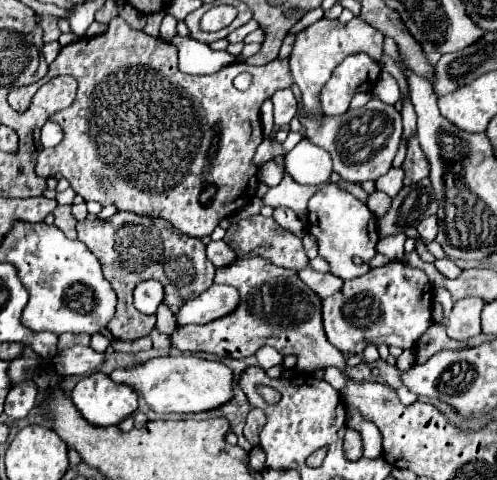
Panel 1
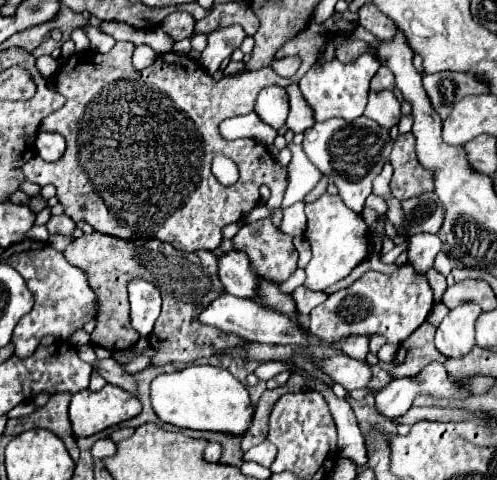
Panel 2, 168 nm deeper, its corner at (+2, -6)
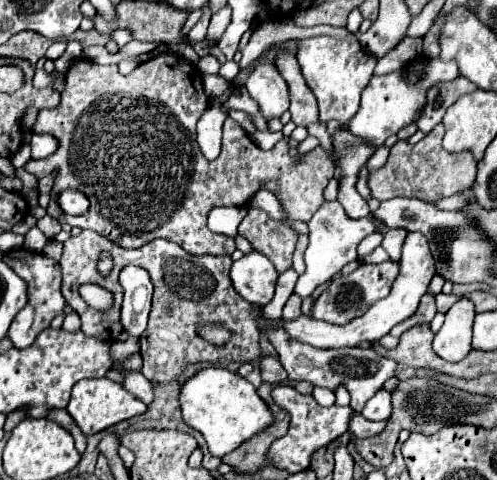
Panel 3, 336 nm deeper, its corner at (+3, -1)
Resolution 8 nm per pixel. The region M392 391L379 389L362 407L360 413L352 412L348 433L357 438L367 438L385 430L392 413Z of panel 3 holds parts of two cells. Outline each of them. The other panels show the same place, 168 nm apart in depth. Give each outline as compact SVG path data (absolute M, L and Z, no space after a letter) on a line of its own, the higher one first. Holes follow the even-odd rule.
M385 388L379 389L362 407L360 415L369 421L388 420L392 413L392 395L392 391Z
M352 412L348 433L357 436L357 438L372 437L385 430L386 423L387 420L369 421L369 419L364 419L360 413Z

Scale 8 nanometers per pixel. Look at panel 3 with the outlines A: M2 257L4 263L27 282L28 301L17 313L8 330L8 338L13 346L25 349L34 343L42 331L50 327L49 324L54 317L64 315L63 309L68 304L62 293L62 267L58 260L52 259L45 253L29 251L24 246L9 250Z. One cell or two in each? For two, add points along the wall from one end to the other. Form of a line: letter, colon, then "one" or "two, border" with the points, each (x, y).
A: one

